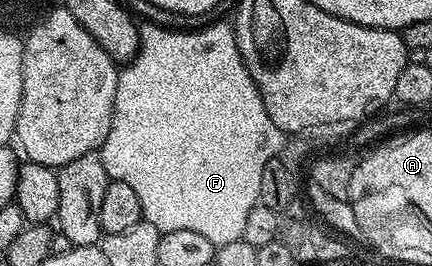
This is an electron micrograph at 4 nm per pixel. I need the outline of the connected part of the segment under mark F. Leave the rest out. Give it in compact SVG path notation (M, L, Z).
M215 23L204 31L190 29L166 31L163 27L143 25L139 28L139 54L120 70L119 88L115 94L115 112L107 140L103 142L101 154L108 176L112 180L120 179L125 185L133 185L133 193L141 200L143 218L158 227L160 232L173 229L193 229L193 233L201 233L201 237L209 237L209 241L222 245L229 241L243 238L245 229L245 213L249 213L252 205L259 202L261 189L261 173L265 173L265 165L276 158L281 146L281 132L277 125L271 123L269 113L259 96L259 88L255 86L251 76L251 68L245 65L243 55L235 40L234 26Z

